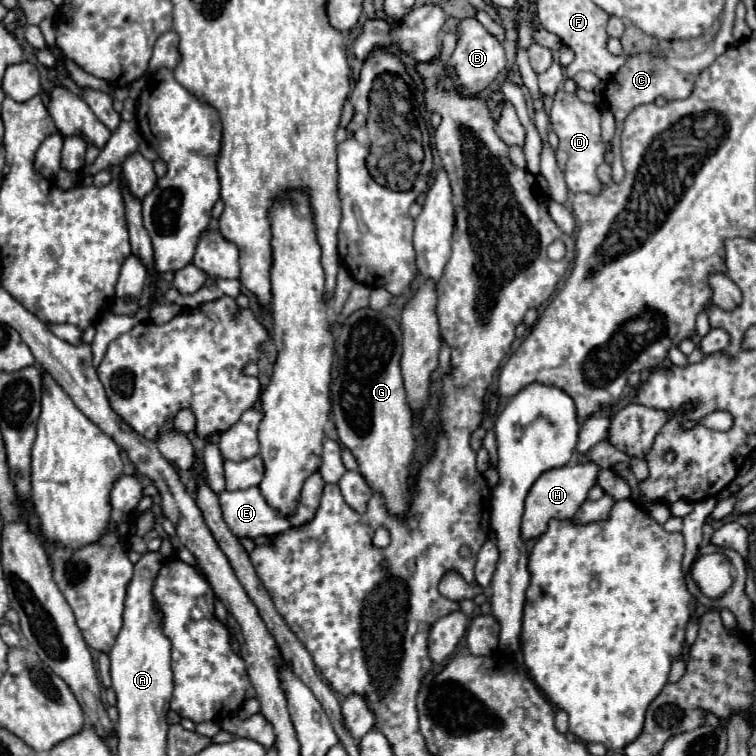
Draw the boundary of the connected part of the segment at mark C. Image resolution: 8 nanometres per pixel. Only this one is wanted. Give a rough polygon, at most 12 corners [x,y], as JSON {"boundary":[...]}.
{"boundary":[[649,54],[631,56],[603,92],[617,120],[613,180],[623,180],[625,118],[657,96],[687,98],[695,76]]}

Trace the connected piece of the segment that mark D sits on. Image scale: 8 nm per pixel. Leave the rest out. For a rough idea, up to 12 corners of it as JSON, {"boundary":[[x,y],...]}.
{"boundary":[[557,90],[549,106],[571,192],[597,194],[611,150],[601,110]]}

